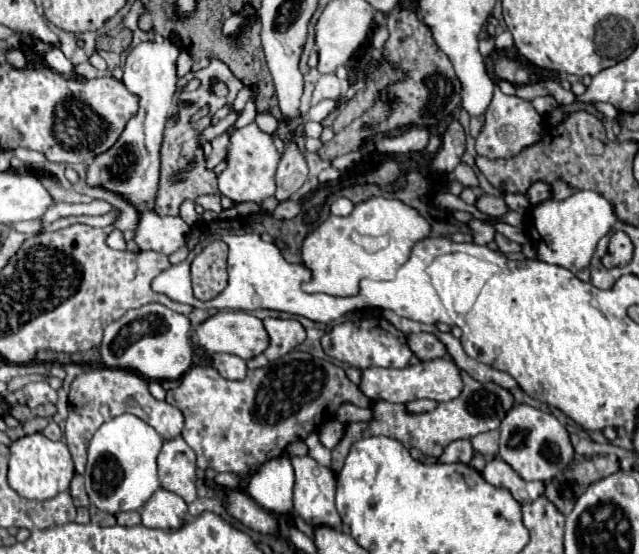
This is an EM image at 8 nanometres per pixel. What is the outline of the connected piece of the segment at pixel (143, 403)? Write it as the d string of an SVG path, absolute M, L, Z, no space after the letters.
M86 368L80 376L76 376L70 384L70 394L68 394L68 418L66 418L66 444L70 448L74 468L78 474L84 474L84 464L86 464L86 452L88 452L88 442L92 440L94 432L100 428L102 422L106 422L124 412L130 412L138 418L142 418L146 424L150 424L162 438L176 438L182 428L184 428L184 416L180 410L168 402L156 400L148 392L148 382L144 376L132 372L132 370L122 370L122 368Z

